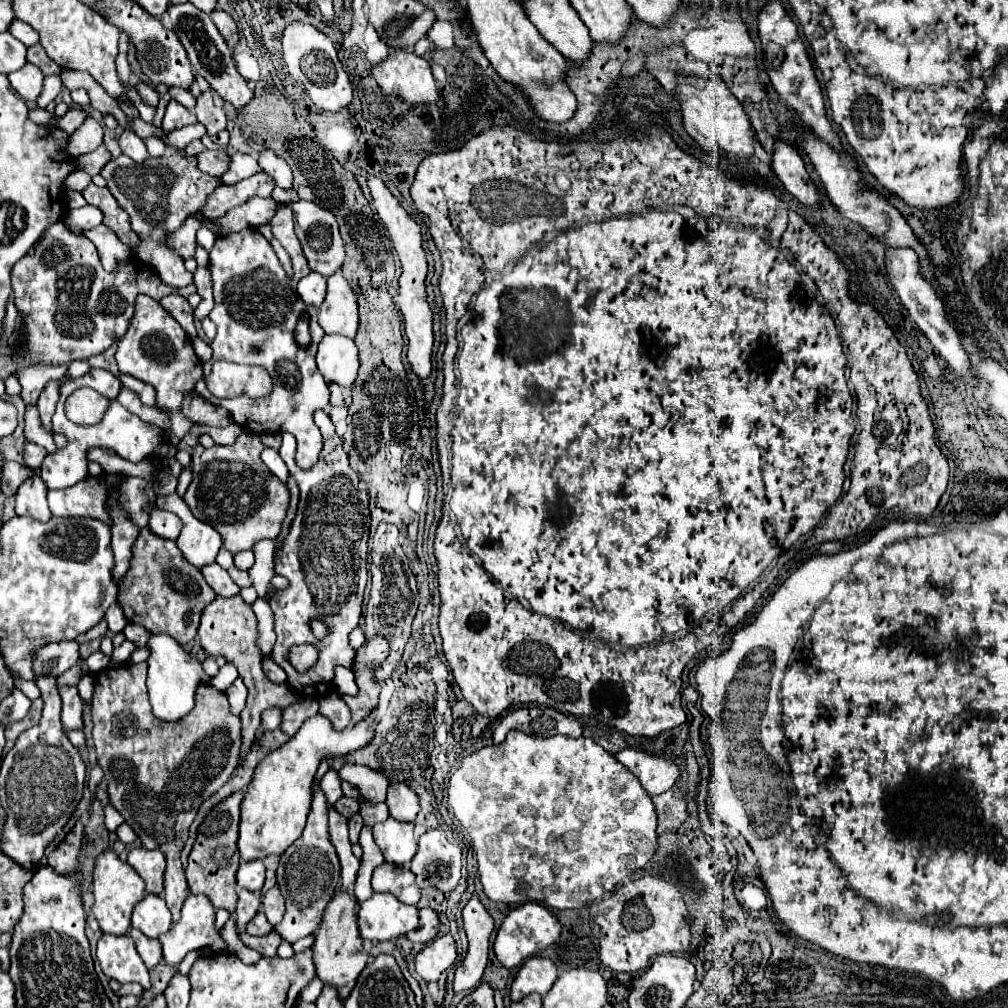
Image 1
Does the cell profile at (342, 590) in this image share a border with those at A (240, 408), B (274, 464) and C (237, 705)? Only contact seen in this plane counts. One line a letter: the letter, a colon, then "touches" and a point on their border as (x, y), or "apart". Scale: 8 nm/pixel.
A: touches (296, 442)
B: touches (284, 462)
C: apart

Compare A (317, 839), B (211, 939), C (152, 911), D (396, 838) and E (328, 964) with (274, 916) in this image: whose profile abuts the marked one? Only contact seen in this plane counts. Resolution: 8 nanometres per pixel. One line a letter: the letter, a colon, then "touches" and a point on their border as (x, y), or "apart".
A: touches (284, 903)
B: apart
C: apart
D: apart
E: apart

